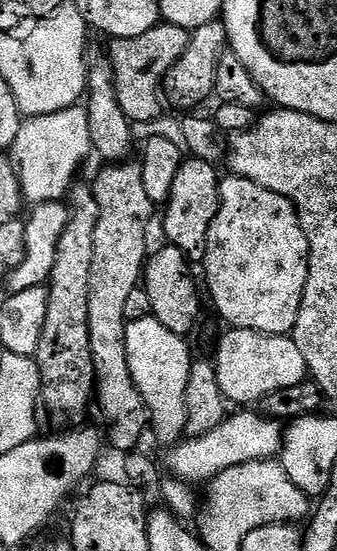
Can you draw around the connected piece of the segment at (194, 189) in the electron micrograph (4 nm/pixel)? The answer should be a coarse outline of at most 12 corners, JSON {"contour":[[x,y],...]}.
{"contour":[[183,160],[162,217],[165,240],[203,260],[220,173]]}

